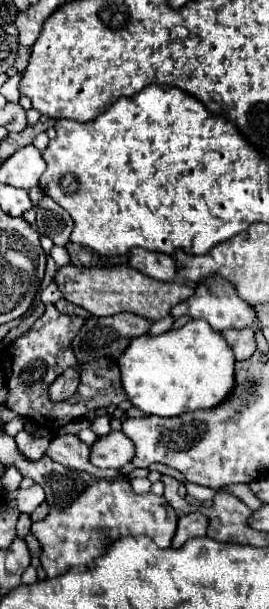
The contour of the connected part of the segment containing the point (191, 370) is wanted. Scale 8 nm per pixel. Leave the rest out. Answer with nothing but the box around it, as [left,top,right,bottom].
[118,320,234,416]

